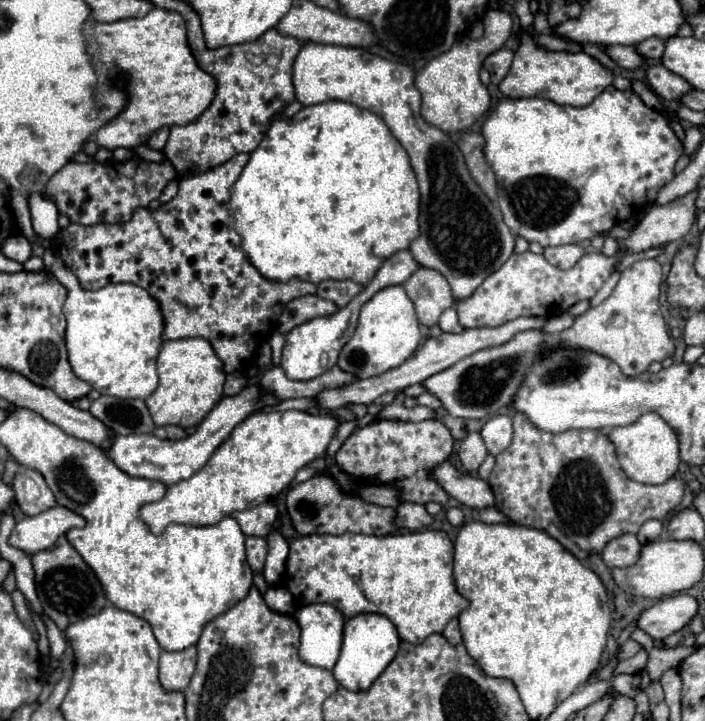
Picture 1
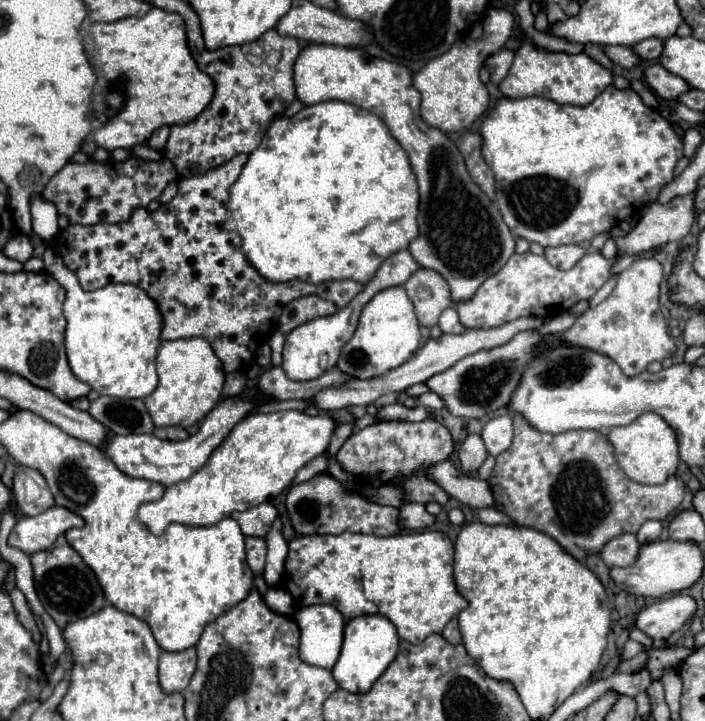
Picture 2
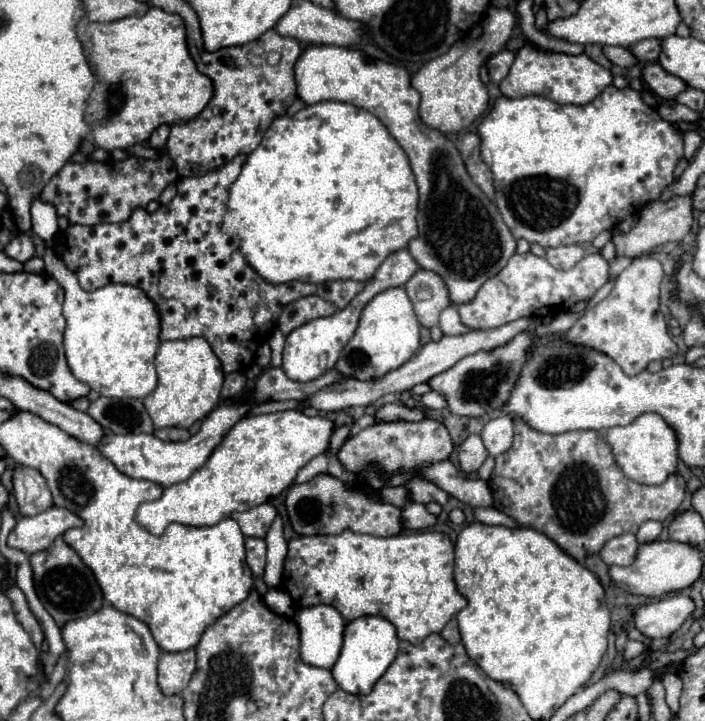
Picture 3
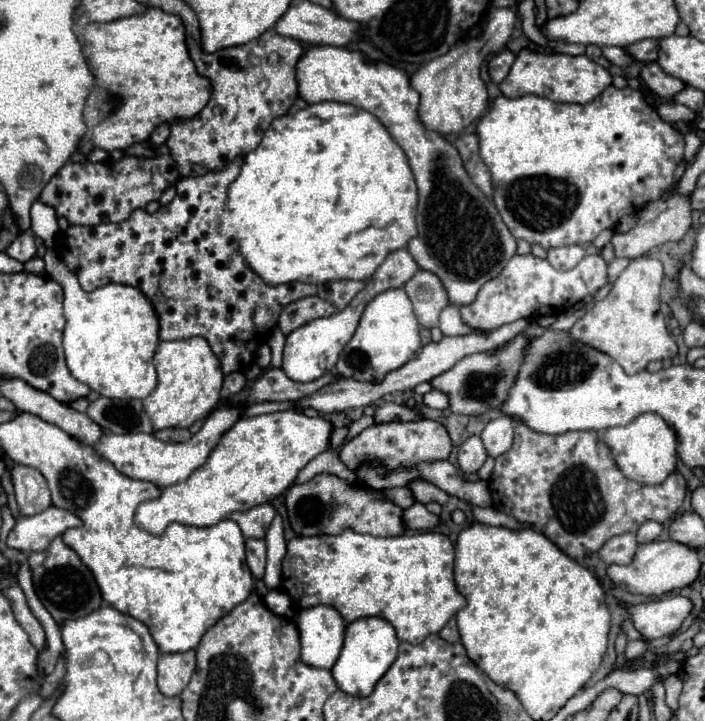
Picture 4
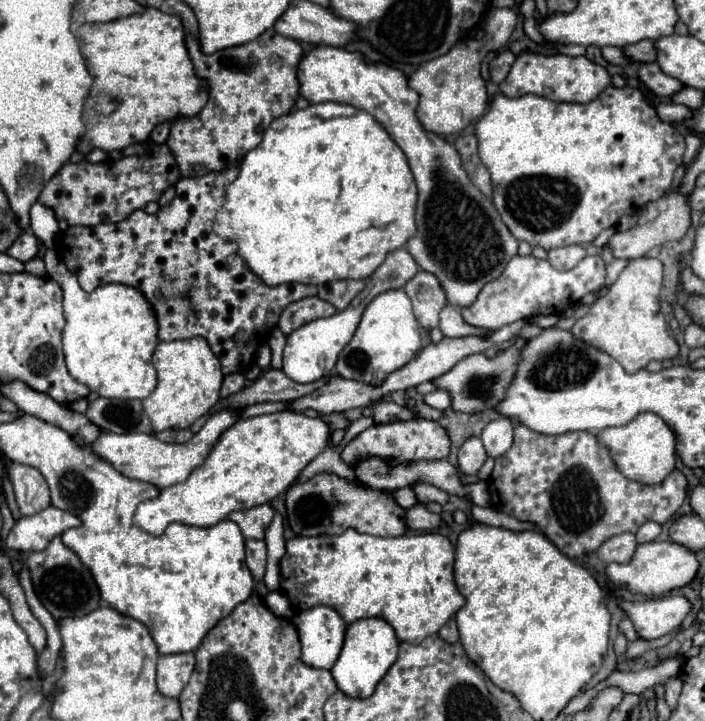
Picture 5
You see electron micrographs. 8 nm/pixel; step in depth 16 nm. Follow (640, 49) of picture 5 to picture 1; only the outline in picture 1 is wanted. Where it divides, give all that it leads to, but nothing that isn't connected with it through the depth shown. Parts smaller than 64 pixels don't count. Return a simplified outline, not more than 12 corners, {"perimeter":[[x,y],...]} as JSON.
{"perimeter":[[648,38],[636,44],[644,60],[656,60],[664,52],[662,38]]}

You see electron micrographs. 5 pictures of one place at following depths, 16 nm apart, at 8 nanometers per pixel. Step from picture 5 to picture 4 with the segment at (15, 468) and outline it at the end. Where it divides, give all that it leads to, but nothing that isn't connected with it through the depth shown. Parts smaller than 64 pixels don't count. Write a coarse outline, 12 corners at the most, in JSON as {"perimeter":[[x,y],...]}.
{"perimeter":[[12,464],[10,478],[22,516],[52,506],[36,468]]}

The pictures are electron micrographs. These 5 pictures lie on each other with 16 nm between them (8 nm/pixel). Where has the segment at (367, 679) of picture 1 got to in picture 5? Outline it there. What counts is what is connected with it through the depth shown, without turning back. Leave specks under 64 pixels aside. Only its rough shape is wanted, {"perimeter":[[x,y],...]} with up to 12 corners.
{"perimeter":[[382,618],[348,626],[332,666],[338,688],[368,698],[398,656]]}

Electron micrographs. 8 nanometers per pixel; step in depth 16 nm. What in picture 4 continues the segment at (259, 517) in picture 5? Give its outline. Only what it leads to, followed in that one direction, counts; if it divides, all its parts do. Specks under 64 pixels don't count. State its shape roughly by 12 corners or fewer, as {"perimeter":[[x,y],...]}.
{"perimeter":[[260,504],[230,518],[244,538],[264,538],[274,514]]}

